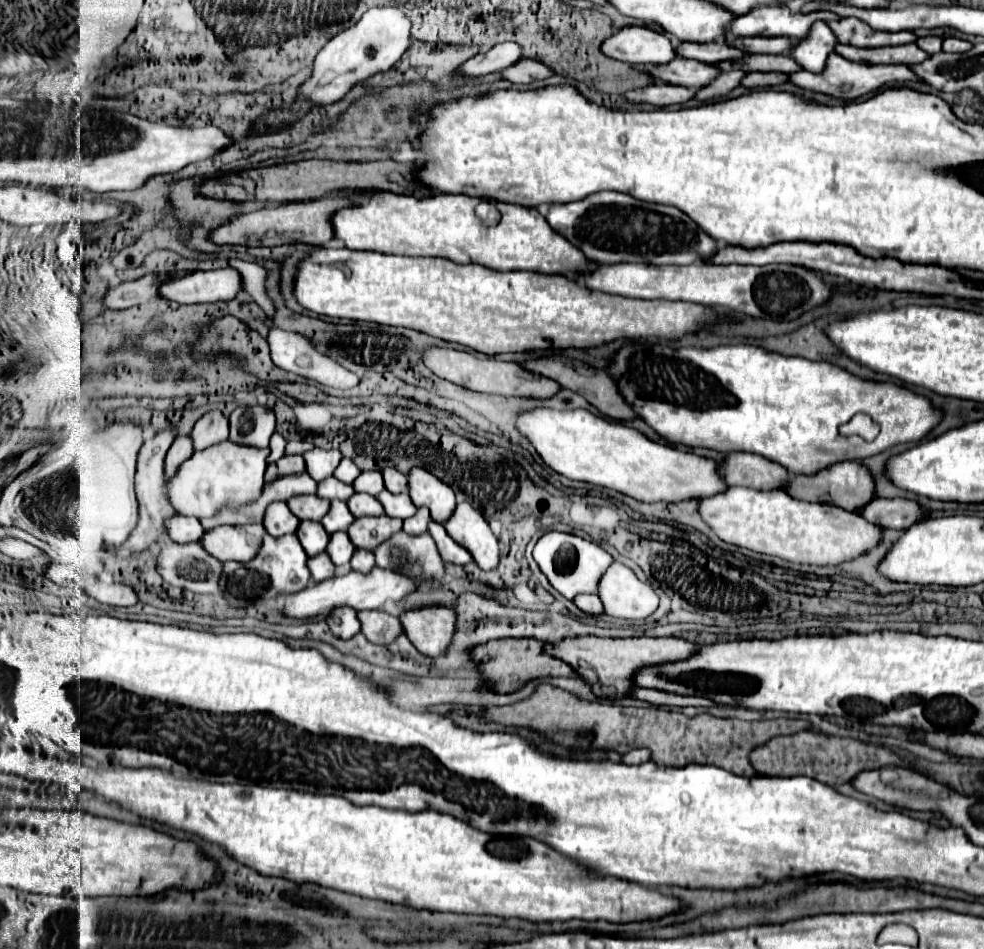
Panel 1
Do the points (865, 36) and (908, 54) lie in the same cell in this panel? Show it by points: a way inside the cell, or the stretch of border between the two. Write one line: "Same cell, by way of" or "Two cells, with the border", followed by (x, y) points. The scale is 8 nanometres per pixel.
Two cells, with the border (839, 43), (842, 43), (843, 45), (852, 45), (860, 48), (892, 47), (897, 45), (908, 45), (909, 43), (916, 43)

